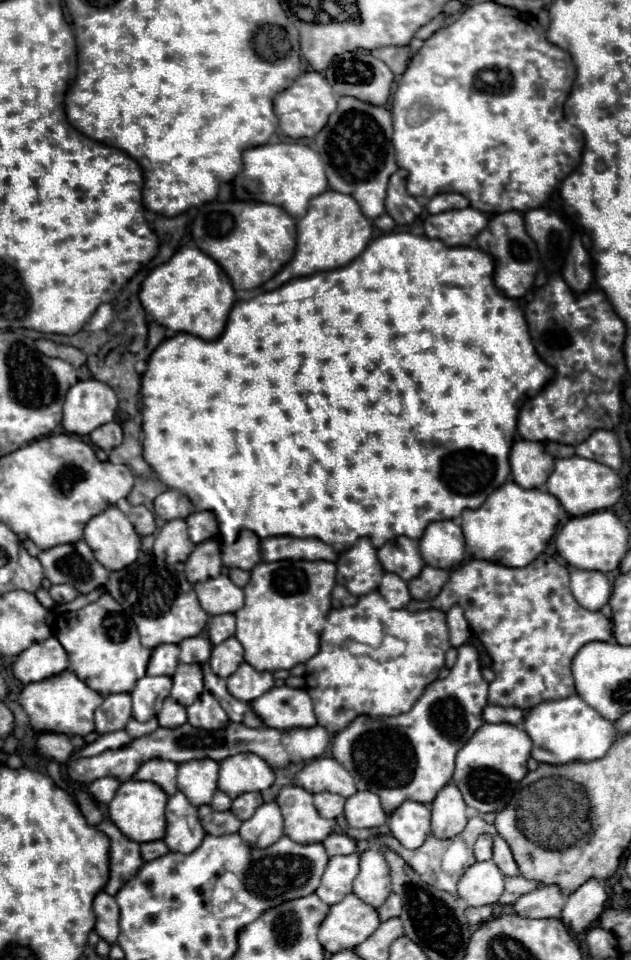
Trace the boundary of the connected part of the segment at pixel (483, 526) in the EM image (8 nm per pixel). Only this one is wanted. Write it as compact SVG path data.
M504 482L476 510L464 510L460 526L464 530L466 550L478 558L508 568L522 568L536 560L556 532L560 502L544 490L526 490L516 482Z

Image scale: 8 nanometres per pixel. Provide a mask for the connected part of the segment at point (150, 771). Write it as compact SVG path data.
M148 760L148 764L140 766L140 772L136 772L136 780L150 780L158 784L168 796L176 792L176 770L178 766L170 760Z

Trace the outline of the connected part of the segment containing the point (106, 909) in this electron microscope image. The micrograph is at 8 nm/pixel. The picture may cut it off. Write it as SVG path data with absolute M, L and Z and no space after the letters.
M104 890L96 894L94 898L94 914L96 914L96 932L100 934L100 938L104 938L106 942L114 944L116 942L116 936L120 932L118 928L118 918L120 918L120 912L118 912L118 904L116 904L116 898L106 894Z

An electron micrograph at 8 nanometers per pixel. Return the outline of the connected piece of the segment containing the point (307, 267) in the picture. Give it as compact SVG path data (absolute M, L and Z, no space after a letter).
M326 190L324 194L312 198L312 204L298 222L298 242L296 242L296 254L294 258L272 278L268 280L262 290L276 290L282 284L290 282L292 278L310 276L322 270L342 268L348 264L348 260L354 260L360 256L360 252L366 248L370 236L372 236L372 222L362 214L356 200L348 194Z

